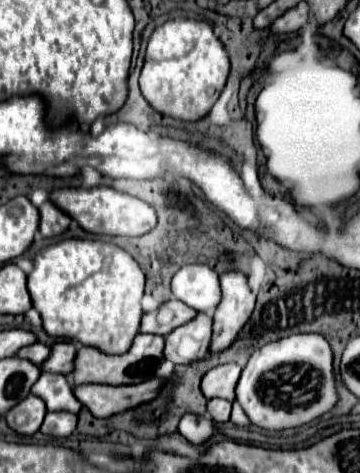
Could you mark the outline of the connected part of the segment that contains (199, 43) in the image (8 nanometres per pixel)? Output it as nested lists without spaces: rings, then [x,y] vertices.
[[[170,18],[158,28],[154,28],[146,56],[144,56],[144,68],[140,74],[140,90],[144,98],[162,114],[180,118],[180,120],[198,120],[206,116],[212,108],[212,104],[218,100],[224,82],[230,72],[230,62],[226,56],[226,50],[222,42],[216,38],[212,32],[212,26],[204,20],[194,20],[194,18]]]

